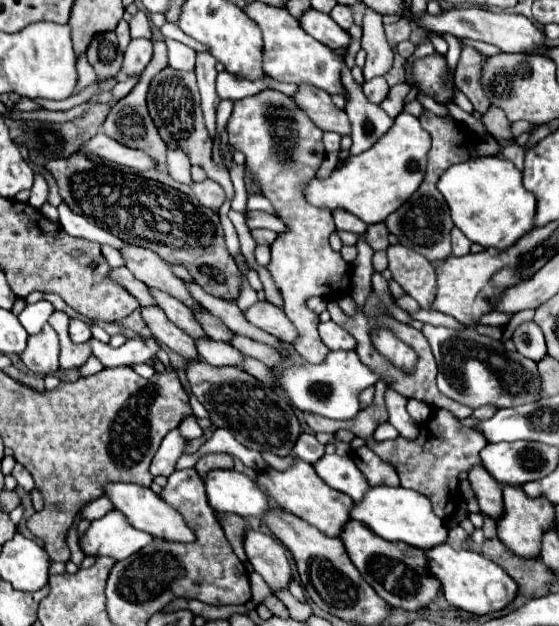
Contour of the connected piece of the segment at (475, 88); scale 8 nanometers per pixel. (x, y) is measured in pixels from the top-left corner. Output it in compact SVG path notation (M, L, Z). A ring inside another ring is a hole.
M465 47L461 51L461 59L459 59L459 65L455 69L455 87L461 89L469 97L475 111L479 111L479 113L485 113L487 107L491 105L489 97L485 97L483 87L479 83L479 73L481 73L481 61L483 59L485 57L479 55L475 49Z

